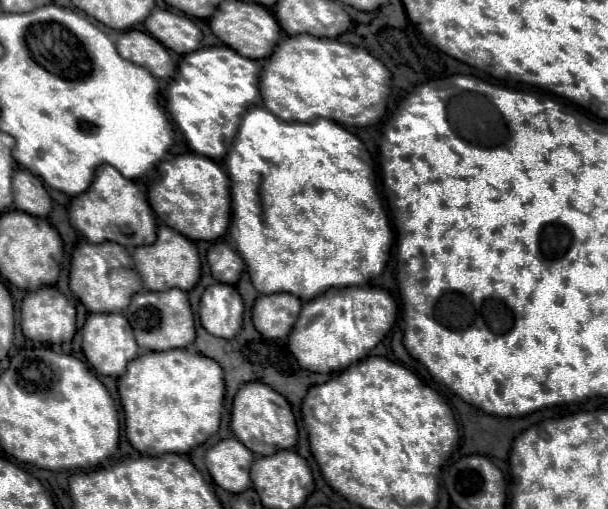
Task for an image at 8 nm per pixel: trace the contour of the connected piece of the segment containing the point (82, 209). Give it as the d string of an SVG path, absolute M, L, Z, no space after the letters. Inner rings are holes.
M103 164L87 192L73 198L69 206L71 226L83 234L89 242L117 242L125 248L137 248L141 244L153 244L155 240L155 214L149 208L147 192L133 180L123 178L113 166Z

